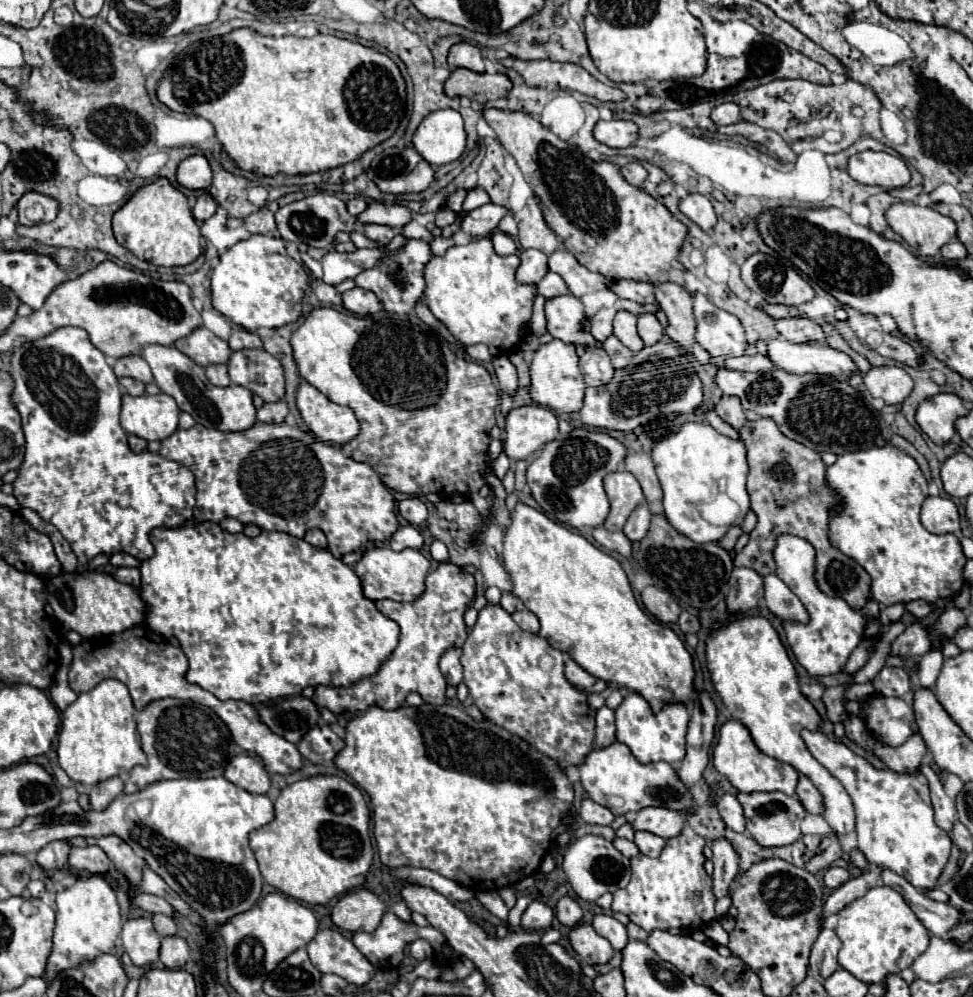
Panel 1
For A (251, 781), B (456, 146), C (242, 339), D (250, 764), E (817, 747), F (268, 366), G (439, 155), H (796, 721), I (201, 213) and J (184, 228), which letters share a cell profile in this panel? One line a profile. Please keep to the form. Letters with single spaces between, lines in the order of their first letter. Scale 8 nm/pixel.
A D
B G
C
E
F
H
I
J

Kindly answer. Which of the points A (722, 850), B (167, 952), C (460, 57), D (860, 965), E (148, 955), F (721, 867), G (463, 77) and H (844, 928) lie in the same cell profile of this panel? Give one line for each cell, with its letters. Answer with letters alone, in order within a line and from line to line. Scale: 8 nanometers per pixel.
A F
B
C
D H
E
G

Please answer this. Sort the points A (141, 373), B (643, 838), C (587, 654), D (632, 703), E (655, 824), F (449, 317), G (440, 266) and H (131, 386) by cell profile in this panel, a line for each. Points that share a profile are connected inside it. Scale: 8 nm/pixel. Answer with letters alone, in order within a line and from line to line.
A
B
C
D
E
F G
H

